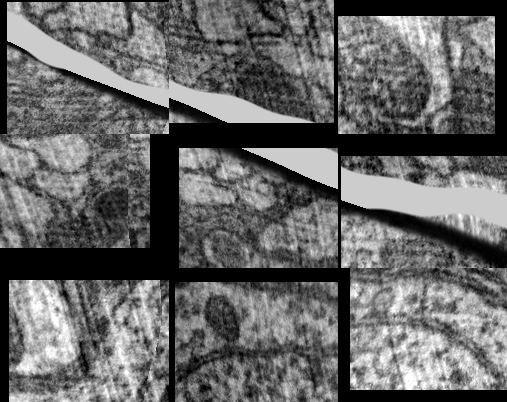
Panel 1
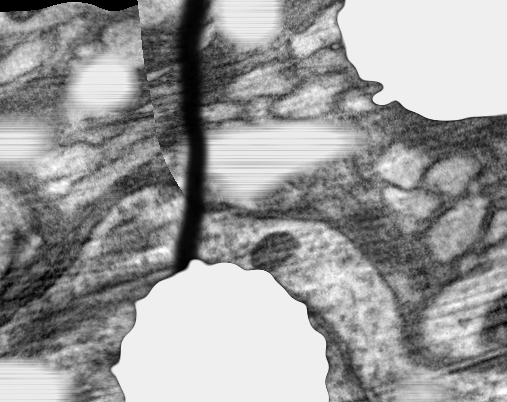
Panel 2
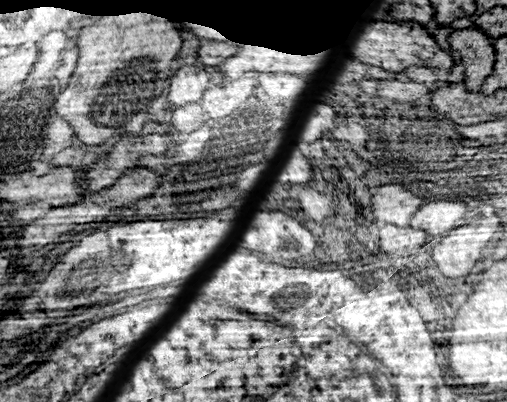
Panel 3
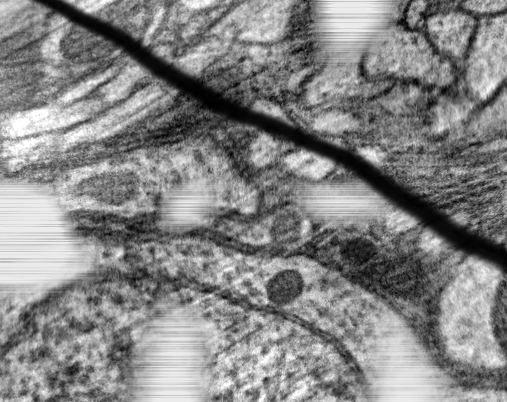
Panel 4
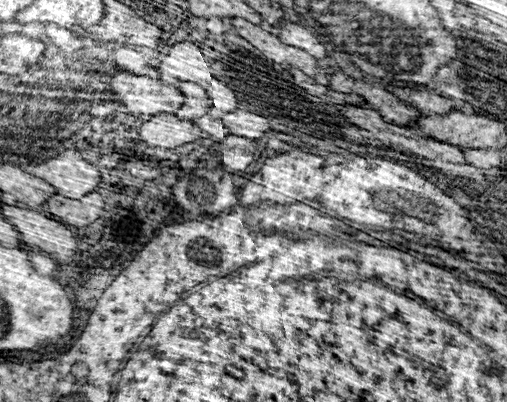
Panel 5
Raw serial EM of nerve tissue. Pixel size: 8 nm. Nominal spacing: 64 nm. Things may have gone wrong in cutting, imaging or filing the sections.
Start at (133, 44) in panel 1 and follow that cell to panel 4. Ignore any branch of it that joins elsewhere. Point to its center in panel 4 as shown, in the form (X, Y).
(342, 75)

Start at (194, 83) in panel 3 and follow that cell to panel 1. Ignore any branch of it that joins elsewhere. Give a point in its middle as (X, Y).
(324, 42)

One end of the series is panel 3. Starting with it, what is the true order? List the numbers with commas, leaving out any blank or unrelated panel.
3, 2, 5, 1, 4

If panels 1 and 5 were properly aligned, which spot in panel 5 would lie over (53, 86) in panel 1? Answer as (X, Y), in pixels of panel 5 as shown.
(28, 69)

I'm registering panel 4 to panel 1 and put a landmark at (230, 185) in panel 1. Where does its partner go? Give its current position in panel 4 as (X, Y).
(283, 148)

